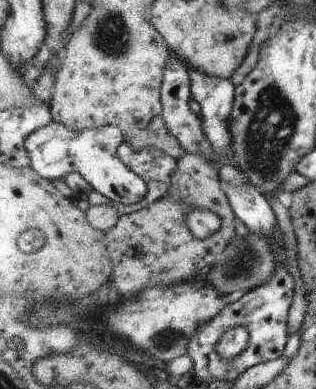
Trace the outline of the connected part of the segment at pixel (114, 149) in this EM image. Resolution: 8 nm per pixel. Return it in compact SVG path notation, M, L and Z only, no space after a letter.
M54 120L49 126L34 132L26 145L33 160L32 167L47 180L67 179L72 173L81 173L100 193L108 196L110 202L134 205L147 198L149 184L121 158L120 148L124 142L123 129L115 125L73 131Z

